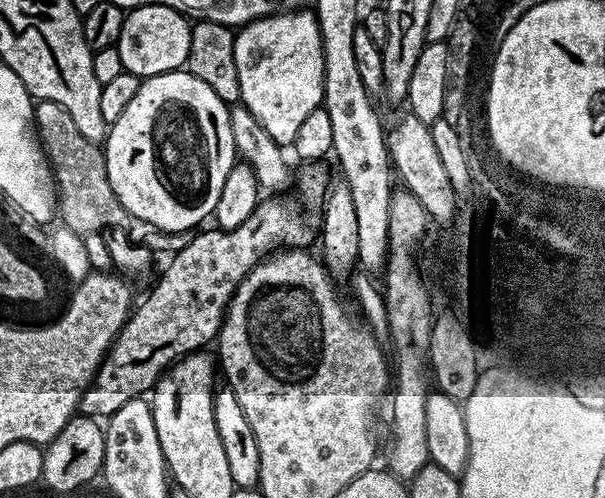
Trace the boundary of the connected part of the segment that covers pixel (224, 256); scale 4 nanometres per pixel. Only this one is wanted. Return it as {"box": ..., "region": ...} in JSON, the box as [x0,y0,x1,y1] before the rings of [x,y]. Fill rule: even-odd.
{"box":[78,199,310,418],"region":[[[263,199],[254,207],[252,214],[248,214],[248,218],[240,222],[240,226],[213,231],[199,231],[191,235],[188,246],[184,246],[184,250],[175,252],[169,257],[170,265],[163,270],[162,277],[155,282],[154,289],[147,294],[146,301],[139,308],[137,305],[131,311],[126,324],[114,339],[113,346],[106,351],[106,356],[98,367],[98,375],[82,395],[82,401],[78,403],[78,412],[81,415],[108,418],[116,414],[116,410],[120,410],[120,406],[126,405],[127,402],[145,397],[167,368],[171,368],[183,356],[205,349],[207,347],[205,344],[209,340],[211,343],[217,337],[222,325],[222,317],[226,315],[226,308],[230,305],[235,290],[259,262],[275,250],[301,249],[310,240],[310,232],[306,229],[305,222],[282,200]]]}

